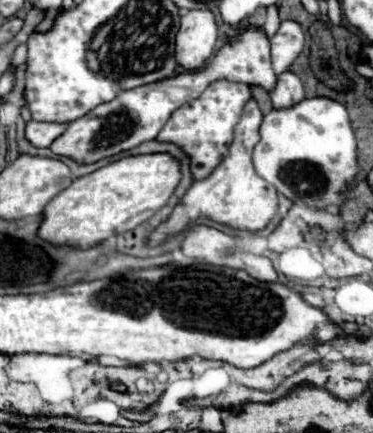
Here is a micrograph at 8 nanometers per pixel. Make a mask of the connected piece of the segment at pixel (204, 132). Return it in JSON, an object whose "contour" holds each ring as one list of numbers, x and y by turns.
{"contour":[[216,81,198,99,182,105,170,115,170,119,158,133,158,141,178,143,192,159,194,177,204,179,228,153,228,147,232,143,232,129,240,119,240,111,248,99,250,99,248,85]]}

